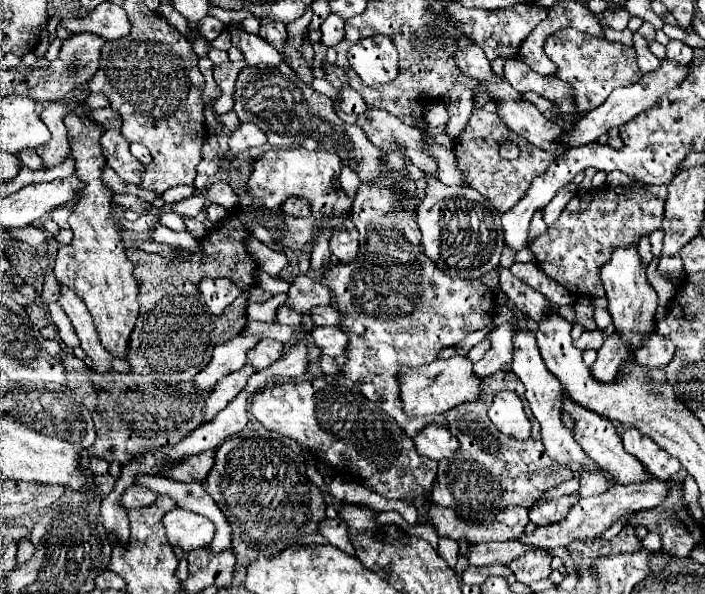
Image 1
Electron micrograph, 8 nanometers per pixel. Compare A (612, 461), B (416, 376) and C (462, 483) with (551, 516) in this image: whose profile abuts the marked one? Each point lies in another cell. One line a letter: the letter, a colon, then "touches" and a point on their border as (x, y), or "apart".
A: apart
B: apart
C: touches (535, 502)

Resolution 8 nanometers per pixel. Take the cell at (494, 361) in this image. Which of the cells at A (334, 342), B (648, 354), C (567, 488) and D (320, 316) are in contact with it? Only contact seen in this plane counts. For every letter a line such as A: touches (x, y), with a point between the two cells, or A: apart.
A: apart
B: apart
C: apart
D: apart

